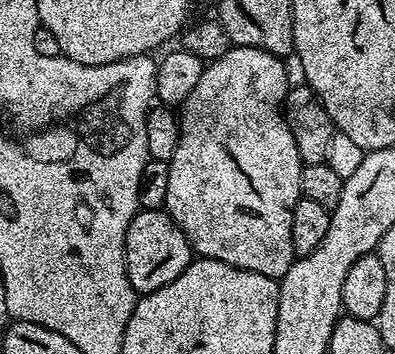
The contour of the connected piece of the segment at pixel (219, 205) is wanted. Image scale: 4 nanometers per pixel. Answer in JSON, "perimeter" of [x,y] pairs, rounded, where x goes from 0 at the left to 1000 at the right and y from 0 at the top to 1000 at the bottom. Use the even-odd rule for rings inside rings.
{"perimeter":[[[590,130],[519,189],[501,243],[453,308],[456,387],[441,446],[423,455],[428,514],[415,588],[471,661],[499,726],[572,740],[595,757],[706,785],[734,763],[744,715],[734,627],[759,551],[765,455],[744,379],[719,339],[714,297],[734,229],[706,158],[651,136]]]}

